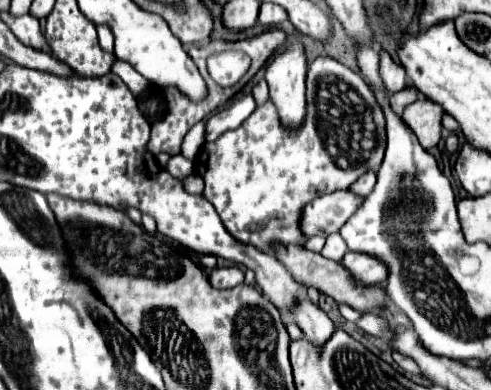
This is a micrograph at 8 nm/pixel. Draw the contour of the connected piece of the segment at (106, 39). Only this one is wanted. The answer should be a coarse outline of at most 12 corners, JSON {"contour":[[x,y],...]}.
{"contour":[[98,24],[102,50],[114,48],[114,34],[106,24]]}

